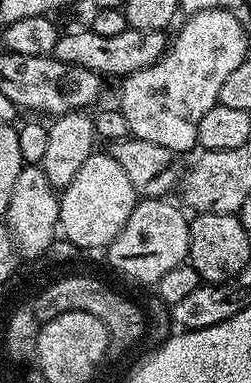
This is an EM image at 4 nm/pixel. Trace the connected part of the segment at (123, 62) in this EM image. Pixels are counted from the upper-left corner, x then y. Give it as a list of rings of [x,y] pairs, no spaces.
[[[90,28],[71,34],[62,33],[55,47],[54,55],[67,64],[93,70],[99,75],[110,78],[131,76],[160,59],[166,52],[168,39],[164,32],[133,31],[127,29],[112,37],[102,37]]]

